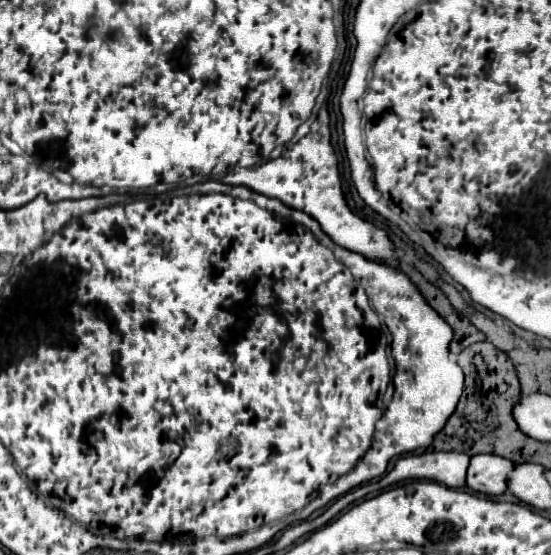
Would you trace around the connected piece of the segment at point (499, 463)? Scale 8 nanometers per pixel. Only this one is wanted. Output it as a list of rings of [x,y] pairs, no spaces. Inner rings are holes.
[[[494,454],[472,456],[466,486],[488,496],[500,496],[506,492],[506,478],[510,476],[512,468],[514,464],[510,460],[504,460],[502,456]]]

